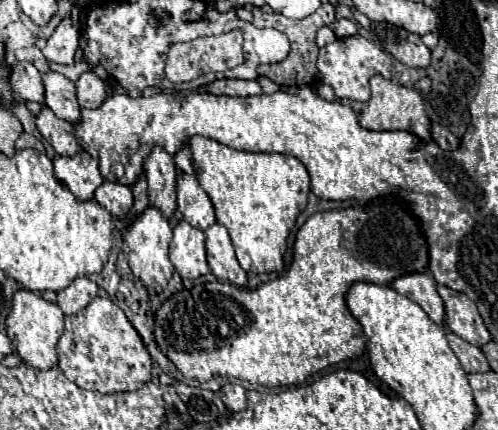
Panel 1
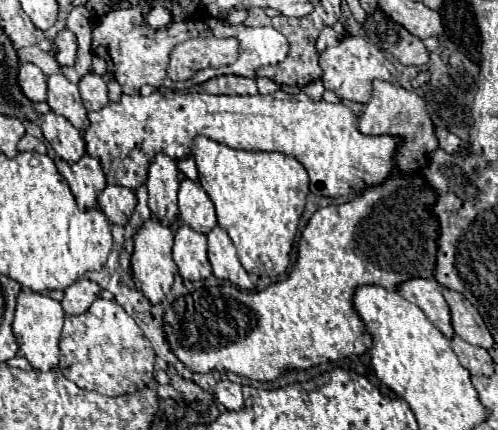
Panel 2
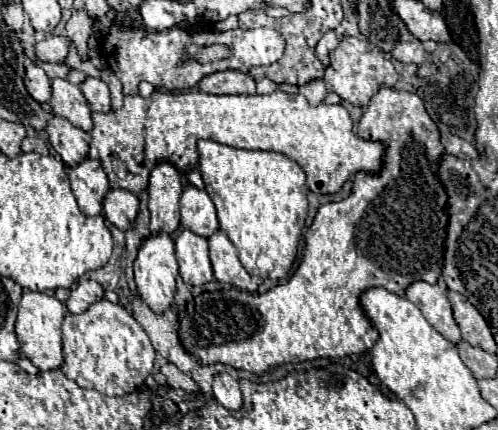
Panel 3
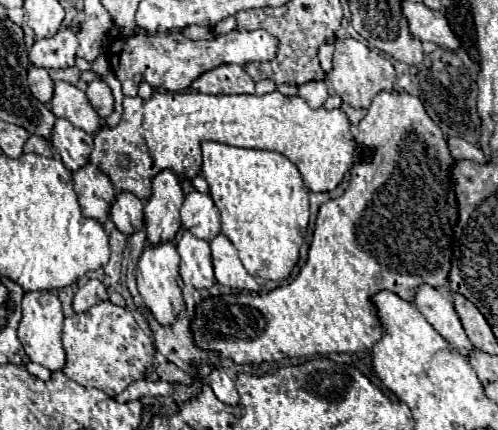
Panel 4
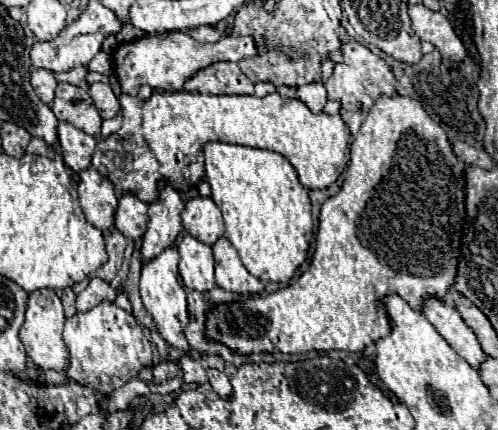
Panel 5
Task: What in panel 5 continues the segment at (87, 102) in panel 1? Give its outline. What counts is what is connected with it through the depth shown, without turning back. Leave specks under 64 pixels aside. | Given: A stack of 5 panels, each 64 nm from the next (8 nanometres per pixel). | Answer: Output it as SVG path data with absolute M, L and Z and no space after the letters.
M90 84L88 94L102 118L114 118L116 112L120 110L120 104L118 104L110 84Z

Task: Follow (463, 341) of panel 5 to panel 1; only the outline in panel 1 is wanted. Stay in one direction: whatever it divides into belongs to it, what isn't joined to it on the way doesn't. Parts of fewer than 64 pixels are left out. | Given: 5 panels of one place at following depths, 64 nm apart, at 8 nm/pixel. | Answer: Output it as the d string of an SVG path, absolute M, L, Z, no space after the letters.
M412 272L396 278L390 282L390 288L394 288L398 294L410 298L412 302L420 304L422 310L430 316L432 322L440 324L444 322L444 302L440 300L436 292L436 280L430 278L426 272Z

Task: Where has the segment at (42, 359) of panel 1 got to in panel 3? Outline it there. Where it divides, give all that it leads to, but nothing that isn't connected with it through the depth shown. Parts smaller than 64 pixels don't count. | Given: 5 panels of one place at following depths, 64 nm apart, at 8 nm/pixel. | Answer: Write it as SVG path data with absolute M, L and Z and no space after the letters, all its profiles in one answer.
M32 290L22 292L22 298L18 304L18 318L16 318L16 336L18 336L20 348L26 354L26 358L42 372L62 366L60 326L62 326L64 314L66 314L64 304L60 300L56 300L54 296L42 294L42 292L32 292Z

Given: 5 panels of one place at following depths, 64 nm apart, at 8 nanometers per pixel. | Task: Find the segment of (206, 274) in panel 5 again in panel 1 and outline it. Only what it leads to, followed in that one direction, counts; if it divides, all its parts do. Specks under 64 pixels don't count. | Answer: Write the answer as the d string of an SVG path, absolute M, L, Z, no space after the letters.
M180 220L170 242L170 262L182 278L198 278L210 272L204 250L204 232Z

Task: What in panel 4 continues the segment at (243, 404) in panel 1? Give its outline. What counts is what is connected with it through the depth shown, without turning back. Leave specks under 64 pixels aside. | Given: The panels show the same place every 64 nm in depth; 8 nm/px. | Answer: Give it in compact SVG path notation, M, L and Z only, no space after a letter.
M212 372L210 374L210 388L214 390L216 398L226 406L238 406L240 396L236 392L234 380L226 372Z

